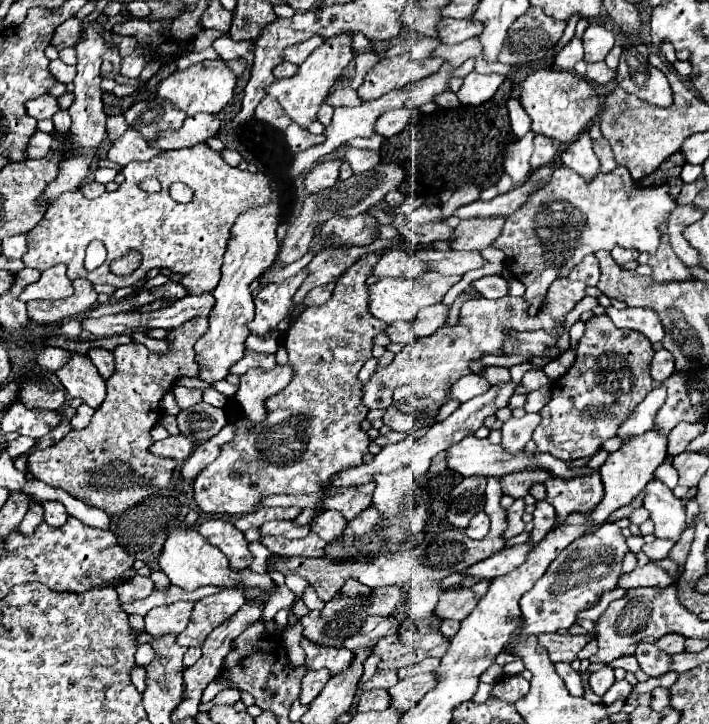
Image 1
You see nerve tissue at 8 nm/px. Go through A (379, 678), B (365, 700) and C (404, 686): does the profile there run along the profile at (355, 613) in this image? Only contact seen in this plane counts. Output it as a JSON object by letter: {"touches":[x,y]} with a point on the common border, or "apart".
{"A":"apart","B":"apart","C":"apart"}

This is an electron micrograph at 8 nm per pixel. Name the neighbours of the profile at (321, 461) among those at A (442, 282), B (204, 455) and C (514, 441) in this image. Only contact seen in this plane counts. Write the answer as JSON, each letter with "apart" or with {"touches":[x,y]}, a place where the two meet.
{"A":{"touches":[371,312]},"B":{"touches":[219,452]},"C":"apart"}

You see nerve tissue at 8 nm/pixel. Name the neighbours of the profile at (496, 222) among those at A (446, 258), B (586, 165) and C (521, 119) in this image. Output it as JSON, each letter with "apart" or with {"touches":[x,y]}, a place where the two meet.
{"A":{"touches":[466,249]},"B":"apart","C":"apart"}

